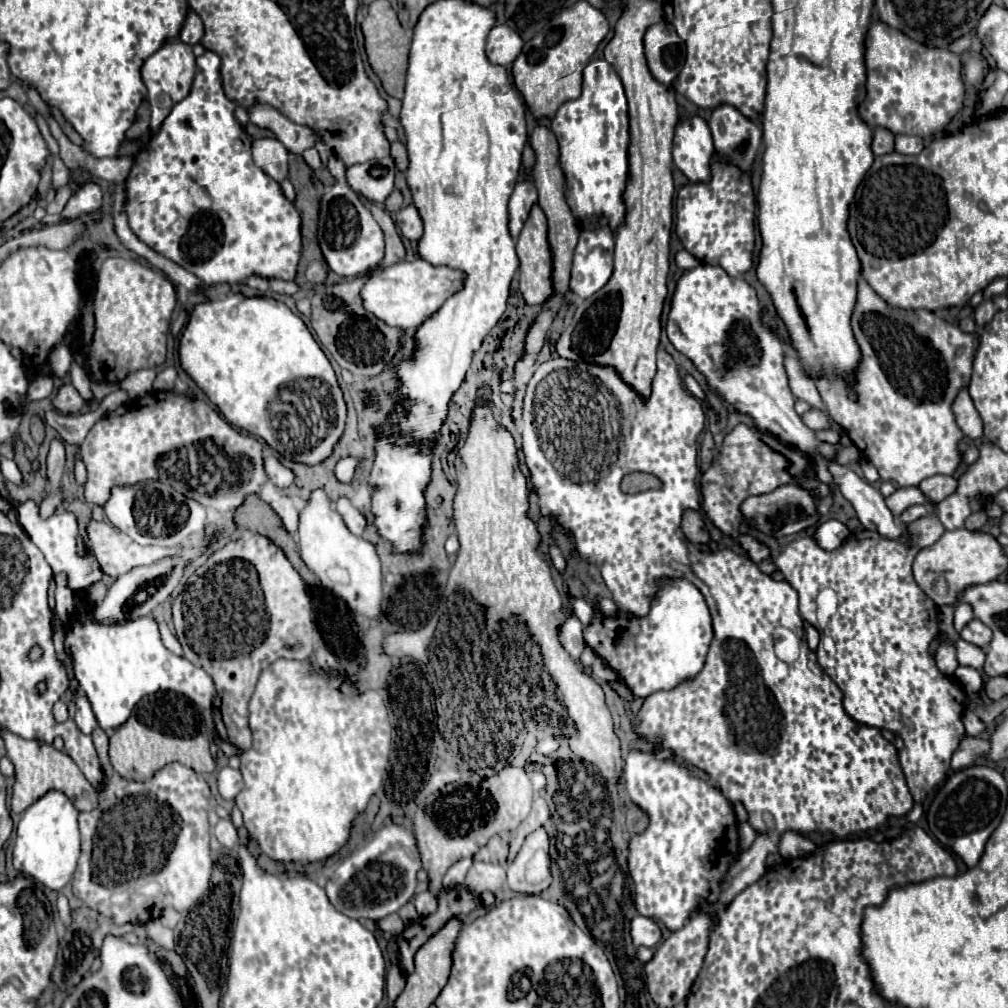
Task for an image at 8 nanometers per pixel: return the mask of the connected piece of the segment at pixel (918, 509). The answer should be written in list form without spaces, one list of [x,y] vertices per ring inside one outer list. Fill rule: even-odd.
[[[913,505],[909,507],[901,516],[900,521],[902,523],[910,523],[919,517],[923,517],[929,513],[929,509],[927,509],[923,505]]]

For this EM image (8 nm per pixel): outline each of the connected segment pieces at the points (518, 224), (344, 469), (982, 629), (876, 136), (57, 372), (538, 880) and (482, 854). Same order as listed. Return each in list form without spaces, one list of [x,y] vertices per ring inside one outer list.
[[[523,181],[523,183],[517,183],[513,193],[511,193],[511,199],[509,199],[509,233],[513,239],[519,237],[519,231],[523,229],[523,223],[529,215],[529,209],[531,205],[537,201],[537,191],[533,187],[533,183],[529,181]]]
[[[341,459],[339,463],[337,463],[337,467],[335,467],[335,475],[337,475],[337,479],[339,481],[343,481],[343,483],[349,483],[349,481],[353,481],[355,479],[355,467],[357,467],[357,461],[355,459]]]
[[[971,619],[963,627],[963,631],[959,633],[959,637],[963,641],[967,641],[967,643],[973,643],[973,645],[981,647],[981,649],[987,649],[989,643],[991,643],[991,629],[987,625],[983,625],[979,619]]]
[[[875,129],[873,131],[873,143],[871,143],[873,155],[891,153],[891,143],[893,143],[893,135],[889,131],[883,131],[883,129]]]
[[[65,344],[53,349],[48,356],[48,363],[53,375],[61,379],[68,373],[66,368],[71,365],[72,360],[72,354]]]
[[[543,827],[525,837],[515,861],[507,867],[507,883],[517,893],[541,893],[551,885],[549,835]]]
[[[495,835],[485,847],[481,847],[473,861],[491,861],[491,863],[503,863],[507,859],[507,841],[499,835]]]

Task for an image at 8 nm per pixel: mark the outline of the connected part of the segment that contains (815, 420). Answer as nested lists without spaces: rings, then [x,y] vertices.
[[[811,409],[811,411],[803,413],[801,419],[803,419],[803,423],[805,423],[809,429],[813,429],[813,431],[831,427],[831,425],[829,425],[829,417],[827,417],[827,413],[821,411],[821,409]]]

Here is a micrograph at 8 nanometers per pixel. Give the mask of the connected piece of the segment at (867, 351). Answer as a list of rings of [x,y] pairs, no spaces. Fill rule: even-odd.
[[[863,277],[857,279],[857,303],[851,315],[851,329],[861,351],[861,363],[855,371],[853,383],[843,377],[815,377],[817,391],[831,417],[847,431],[861,455],[877,467],[883,481],[893,481],[899,487],[917,487],[931,475],[953,475],[961,463],[957,443],[963,439],[963,433],[955,423],[951,403],[959,389],[971,381],[971,365],[979,347],[979,335],[965,333],[931,311],[905,311],[891,307],[871,291]]]

